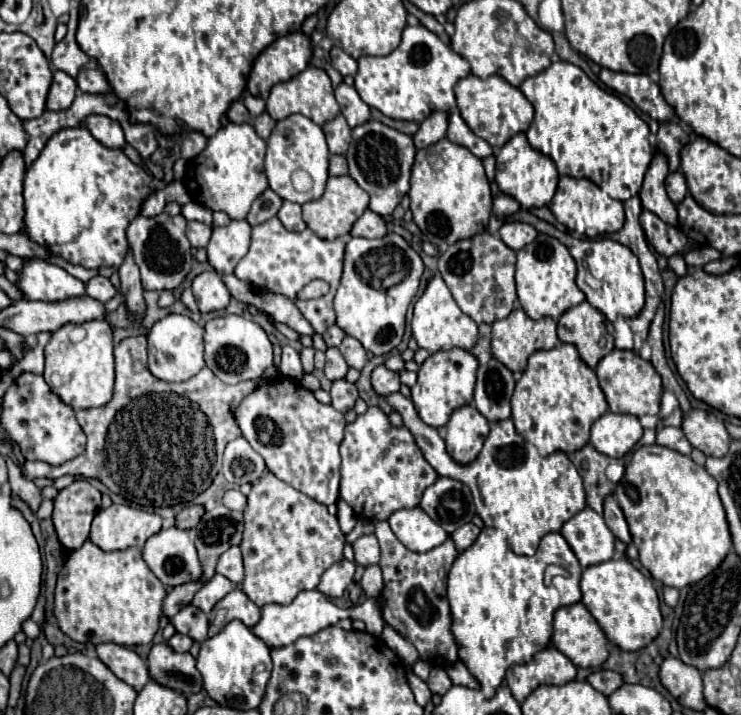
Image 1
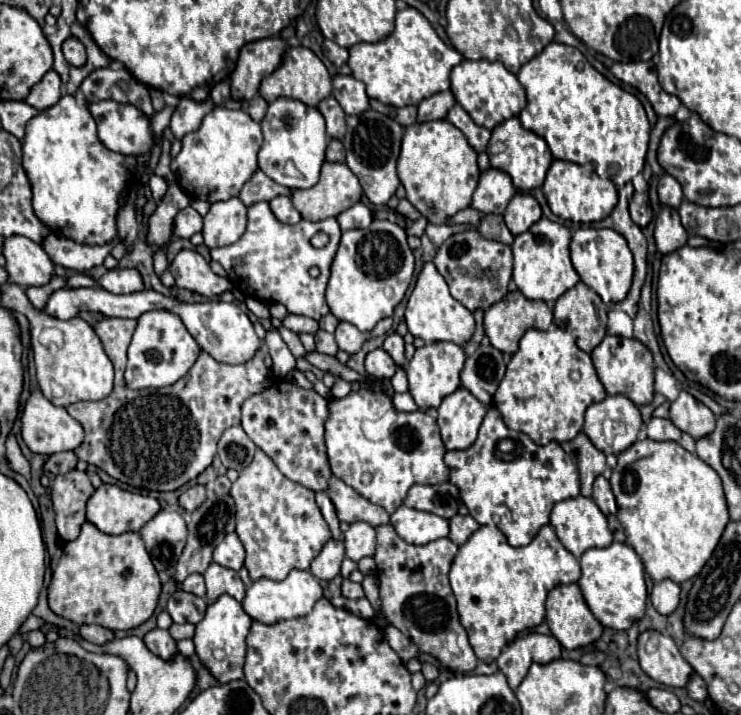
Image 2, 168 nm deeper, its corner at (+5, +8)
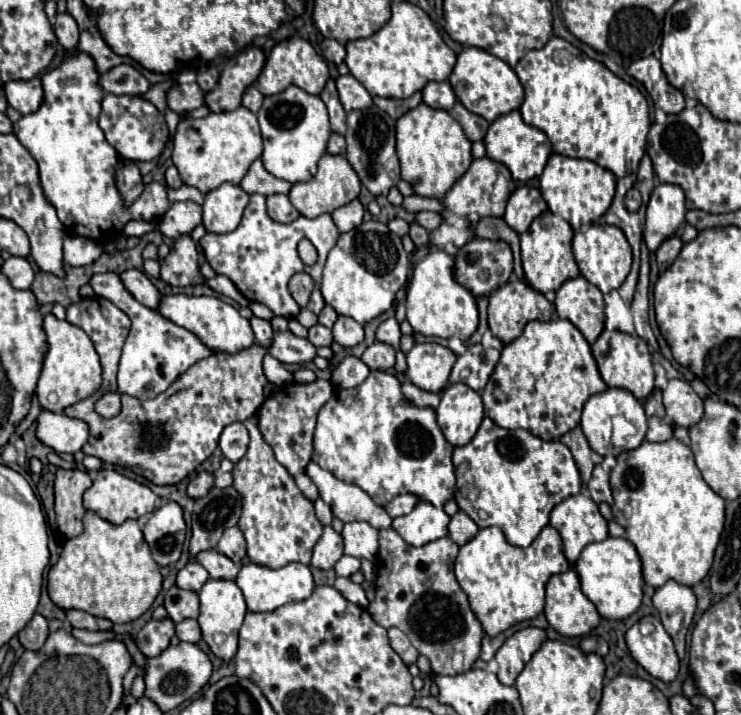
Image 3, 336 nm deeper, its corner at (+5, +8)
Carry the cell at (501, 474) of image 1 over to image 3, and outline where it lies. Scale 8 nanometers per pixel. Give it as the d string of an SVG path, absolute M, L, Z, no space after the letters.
M484 417L478 433L468 445L456 447L452 455L456 473L456 493L454 499L460 511L468 513L472 521L480 527L500 527L510 545L528 547L542 527L548 525L550 511L570 495L580 493L582 482L576 463L572 461L570 449L558 441L544 441L524 429L502 429L490 417Z

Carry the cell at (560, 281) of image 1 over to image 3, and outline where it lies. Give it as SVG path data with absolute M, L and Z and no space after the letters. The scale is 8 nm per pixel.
M544 211L540 217L536 217L532 225L528 227L528 231L520 235L522 267L524 267L526 279L536 291L540 293L556 291L564 281L580 275L578 265L572 255L572 247L570 247L572 237L574 237L572 227L562 217L556 217L552 211Z

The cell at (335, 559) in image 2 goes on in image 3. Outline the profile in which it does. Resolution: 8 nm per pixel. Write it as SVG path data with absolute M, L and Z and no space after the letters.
M326 525L322 537L314 545L312 565L316 569L332 569L334 563L342 557L342 553L344 553L344 545L340 533L336 533L330 525Z

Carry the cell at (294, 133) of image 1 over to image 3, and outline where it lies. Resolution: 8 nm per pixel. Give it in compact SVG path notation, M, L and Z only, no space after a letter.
M290 85L280 93L264 97L258 111L258 123L264 139L262 163L266 171L290 183L312 179L316 173L316 163L326 153L326 143L332 133L324 101L318 95L310 95L304 89Z

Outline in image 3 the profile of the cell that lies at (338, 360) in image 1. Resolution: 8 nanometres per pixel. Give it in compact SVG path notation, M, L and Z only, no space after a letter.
M314 325L308 329L308 341L314 345L314 347L330 347L332 345L332 331L324 325Z

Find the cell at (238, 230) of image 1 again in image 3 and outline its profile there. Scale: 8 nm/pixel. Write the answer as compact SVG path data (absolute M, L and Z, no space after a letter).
M224 183L204 195L204 227L212 233L230 233L238 227L250 195L232 183Z

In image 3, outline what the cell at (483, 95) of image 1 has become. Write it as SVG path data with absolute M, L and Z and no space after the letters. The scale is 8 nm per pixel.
M478 47L464 49L458 55L458 61L456 61L454 71L448 81L450 81L456 97L460 99L460 103L468 111L484 117L486 121L494 121L496 117L518 109L524 101L524 89L514 73L514 69L508 63L504 63L502 59L488 53L486 49L478 49Z

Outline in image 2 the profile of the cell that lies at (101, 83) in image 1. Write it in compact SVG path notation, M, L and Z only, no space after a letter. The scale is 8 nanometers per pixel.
M72 37L72 39L64 41L62 51L64 51L66 61L68 61L72 67L84 67L86 53L84 53L84 45L82 45L78 39L74 39L74 37Z

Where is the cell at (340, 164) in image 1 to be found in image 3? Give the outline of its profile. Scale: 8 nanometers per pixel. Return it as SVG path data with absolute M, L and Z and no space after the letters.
M332 133L330 141L328 141L328 153L332 155L342 155L346 151L346 141L340 133Z

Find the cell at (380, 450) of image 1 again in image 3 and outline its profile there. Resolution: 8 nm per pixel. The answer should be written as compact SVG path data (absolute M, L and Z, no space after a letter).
M370 371L360 385L336 389L320 409L312 461L340 481L358 485L382 507L402 493L412 493L420 501L444 507L456 489L452 451L454 447L442 435L432 407L410 403L396 375Z

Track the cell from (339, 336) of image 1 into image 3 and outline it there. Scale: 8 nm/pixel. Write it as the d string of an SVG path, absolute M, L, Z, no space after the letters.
M326 305L318 315L318 323L324 327L332 327L336 323L336 319L338 319L338 313L330 305Z

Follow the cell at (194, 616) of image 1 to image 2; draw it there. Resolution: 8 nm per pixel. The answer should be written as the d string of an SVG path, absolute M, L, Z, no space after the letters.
M178 589L170 599L168 599L168 607L166 611L170 613L174 623L200 623L204 619L206 613L206 601L202 597L196 597L192 593L186 593L182 589Z

